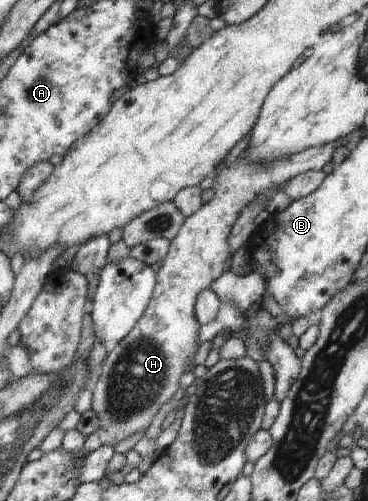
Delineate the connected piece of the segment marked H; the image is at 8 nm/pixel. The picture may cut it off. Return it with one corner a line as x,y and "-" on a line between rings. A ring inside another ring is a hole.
333,141
322,147
311,147
307,150
289,155
273,161
269,165
254,165
244,156
239,158
222,172
213,176
215,184
213,190
215,196
208,202
203,203
201,208
190,217
187,217
182,224
177,236
170,241
168,253
163,259
162,265
156,272
156,283
149,304
145,307
144,313
137,321
137,324
125,335
106,356
101,366
101,375
97,380
94,389
91,409
98,418
99,428
86,436
82,451
86,456
102,446
115,446
125,438
131,438
137,432
145,432
155,414
163,404
171,402
171,398
180,388
181,375
189,371
187,366
194,364
194,356
200,346
200,324
194,313
194,306
197,295
210,286
223,273
231,268
232,257
230,256
229,235
234,225
238,212
257,195
271,195
279,191
278,186
285,181
292,179
298,174
307,171
321,171
327,162
331,161
337,149
338,141

